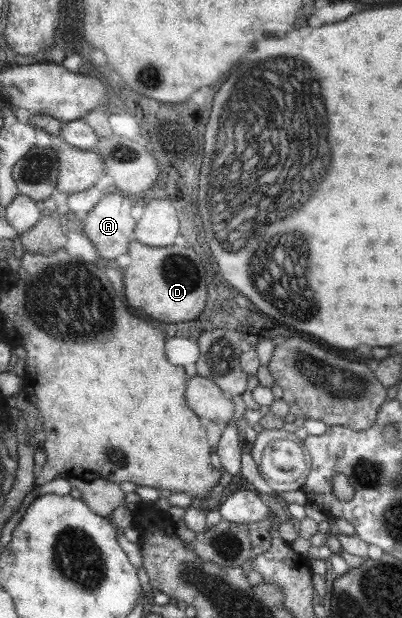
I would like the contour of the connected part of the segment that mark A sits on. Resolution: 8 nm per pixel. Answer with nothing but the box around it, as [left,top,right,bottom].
[83,194,134,258]

